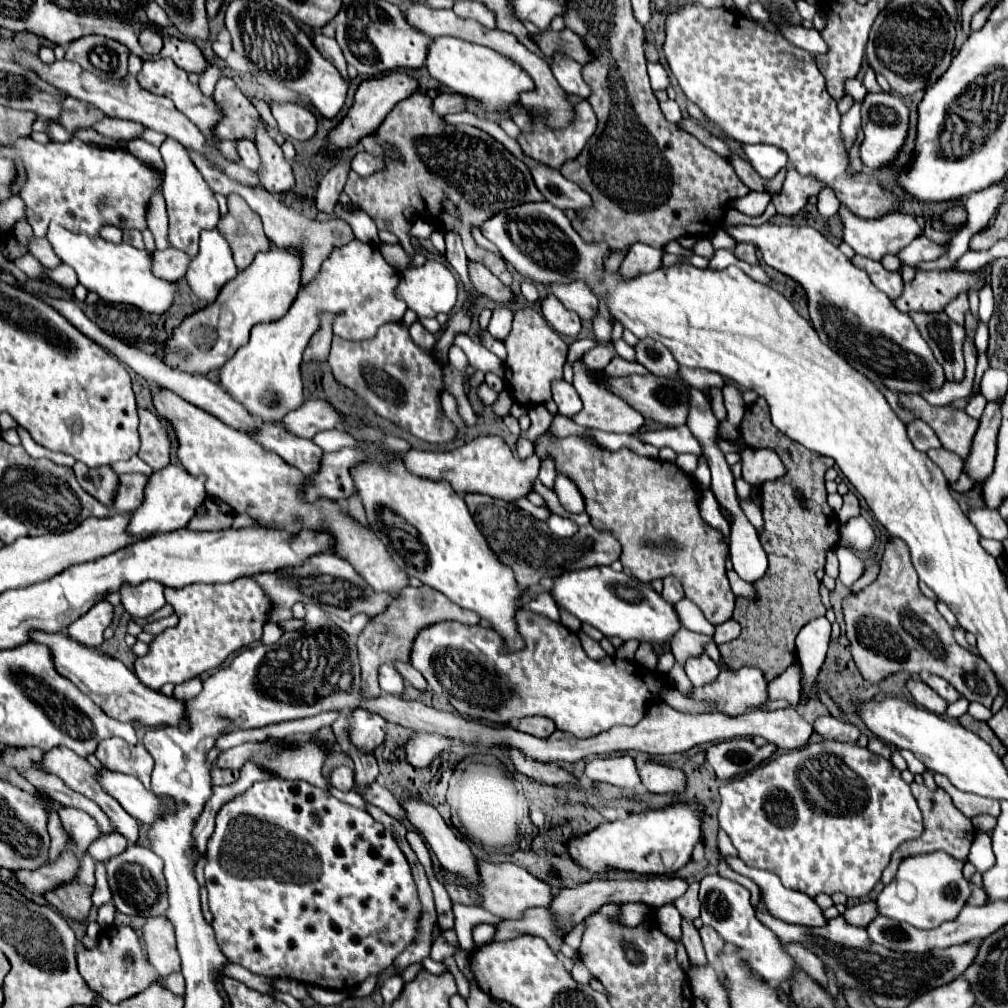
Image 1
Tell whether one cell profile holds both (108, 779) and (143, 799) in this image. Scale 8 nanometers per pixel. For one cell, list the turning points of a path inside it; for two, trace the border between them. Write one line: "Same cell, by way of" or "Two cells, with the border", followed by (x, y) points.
Same cell, by way of (127, 784)

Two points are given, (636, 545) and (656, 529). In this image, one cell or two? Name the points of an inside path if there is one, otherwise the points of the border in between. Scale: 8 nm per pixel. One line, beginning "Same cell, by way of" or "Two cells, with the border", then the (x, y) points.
Same cell, by way of (646, 537)

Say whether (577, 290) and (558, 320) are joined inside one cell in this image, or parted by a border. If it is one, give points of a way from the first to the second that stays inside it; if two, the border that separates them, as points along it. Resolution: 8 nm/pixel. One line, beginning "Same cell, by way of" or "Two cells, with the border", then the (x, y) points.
Two cells, with the border (549, 295), (555, 297), (556, 299), (559, 299), (563, 303), (563, 306), (565, 306), (565, 308), (568, 308), (569, 310), (576, 312), (582, 321)

